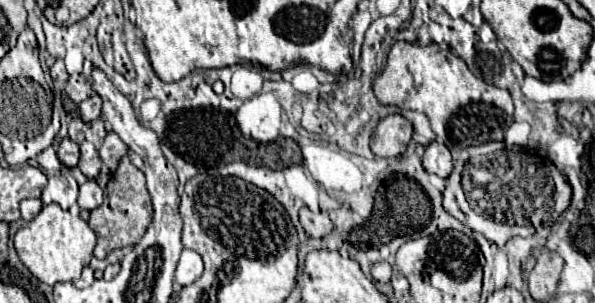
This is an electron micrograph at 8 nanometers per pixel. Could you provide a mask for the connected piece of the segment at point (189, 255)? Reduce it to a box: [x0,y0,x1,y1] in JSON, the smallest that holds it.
[175,250,203,286]

